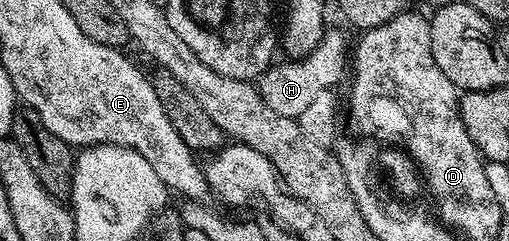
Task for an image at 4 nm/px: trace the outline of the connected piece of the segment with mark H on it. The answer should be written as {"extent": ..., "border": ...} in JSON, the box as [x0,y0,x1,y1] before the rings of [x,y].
{"extent":[256,33,346,119],"border":[[[329,33],[302,60],[285,60],[279,64],[273,63],[257,79],[256,87],[273,112],[287,118],[299,119],[303,111],[314,101],[318,92],[339,87],[340,77],[346,74],[346,60],[344,64],[344,38],[340,34]]]}

